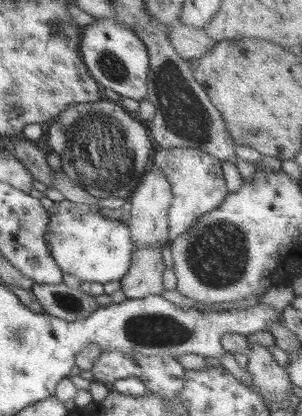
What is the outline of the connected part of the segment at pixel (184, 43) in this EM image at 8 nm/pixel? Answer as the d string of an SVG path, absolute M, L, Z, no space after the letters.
M179 24L168 28L166 36L178 54L185 59L200 58L208 54L217 42L214 38L210 38L203 29L194 29L194 27Z

